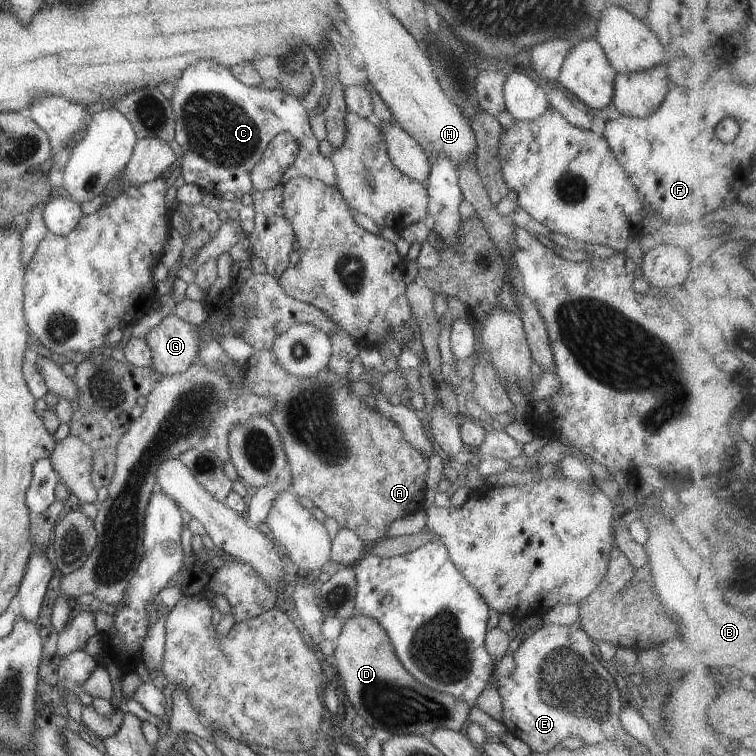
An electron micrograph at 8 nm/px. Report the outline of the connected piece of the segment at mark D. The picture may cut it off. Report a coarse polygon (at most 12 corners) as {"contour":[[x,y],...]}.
{"contour":[[349,615],[333,646],[369,730],[461,730],[468,702],[428,689],[374,618]]}

